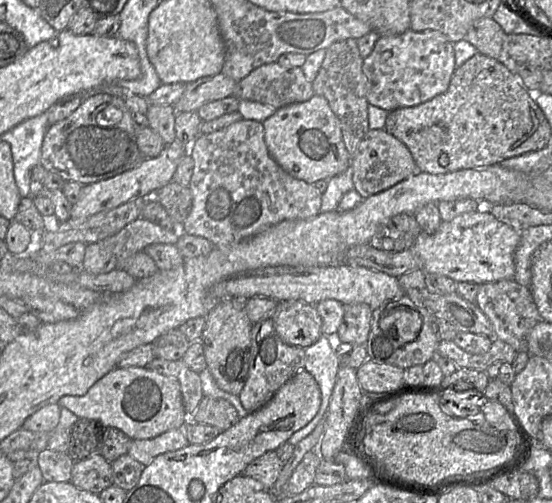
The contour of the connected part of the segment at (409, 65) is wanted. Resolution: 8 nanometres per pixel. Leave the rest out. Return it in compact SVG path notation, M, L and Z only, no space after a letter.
M408 29L398 35L380 35L372 52L363 59L368 103L390 112L424 103L446 91L456 69L454 43L437 31Z

